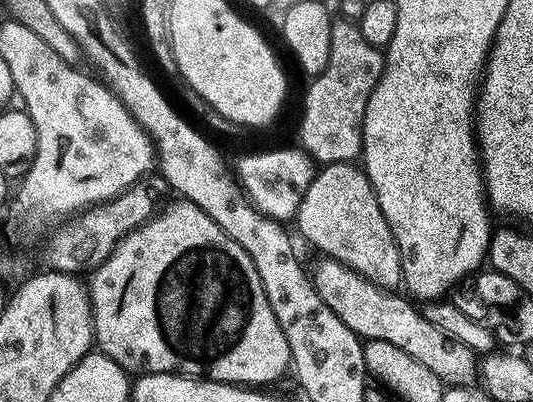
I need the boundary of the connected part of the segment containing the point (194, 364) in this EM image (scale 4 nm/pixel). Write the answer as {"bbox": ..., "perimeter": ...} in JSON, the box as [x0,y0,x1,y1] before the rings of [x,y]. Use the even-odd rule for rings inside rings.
{"bbox":[89,198,292,386],"perimeter":[[[175,198],[168,208],[160,207],[147,221],[131,229],[115,249],[101,262],[101,266],[94,269],[89,276],[89,295],[91,297],[91,321],[95,327],[94,343],[98,351],[103,352],[117,366],[124,368],[128,374],[146,374],[149,372],[173,372],[196,378],[220,380],[223,384],[238,384],[240,386],[271,386],[283,371],[292,367],[289,342],[274,317],[273,309],[265,296],[265,289],[261,278],[253,264],[253,259],[245,252],[221,226],[213,222],[204,210],[199,209],[187,199]]]}

